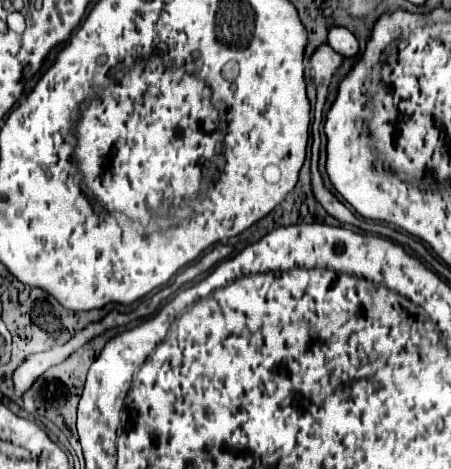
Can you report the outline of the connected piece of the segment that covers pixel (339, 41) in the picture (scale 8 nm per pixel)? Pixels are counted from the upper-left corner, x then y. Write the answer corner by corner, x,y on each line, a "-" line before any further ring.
333,27
329,31
329,45
343,57
355,57
359,53
359,43
355,35
345,27

